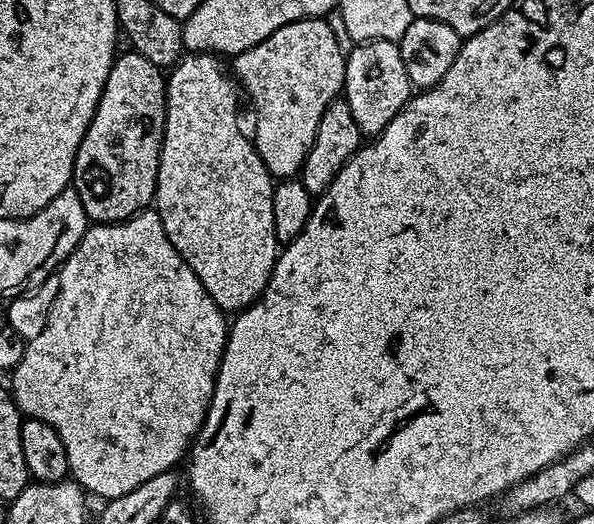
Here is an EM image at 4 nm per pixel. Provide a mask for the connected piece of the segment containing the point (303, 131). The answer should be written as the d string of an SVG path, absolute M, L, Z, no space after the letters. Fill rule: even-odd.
M302 18L299 22L284 24L284 28L272 32L264 40L260 40L260 44L233 55L232 58L232 62L234 62L234 66L232 65L233 77L244 91L245 97L247 94L250 97L251 104L254 105L254 134L252 130L254 147L258 150L260 160L264 160L270 175L278 180L293 178L301 171L304 160L308 156L308 151L312 148L312 140L316 140L316 128L320 125L320 116L324 116L324 108L328 108L328 104L332 104L332 100L343 93L346 84L346 54L344 49L342 50L341 44L338 43L333 28L328 23L329 21L326 18Z

